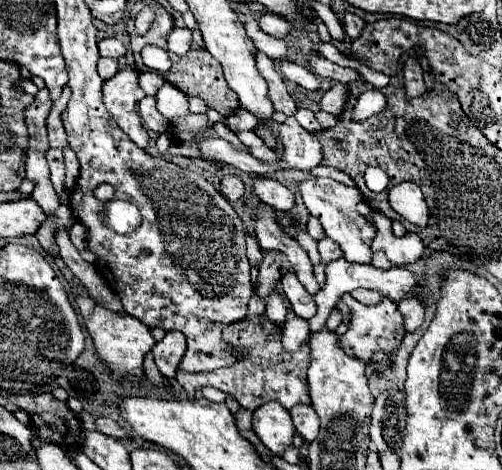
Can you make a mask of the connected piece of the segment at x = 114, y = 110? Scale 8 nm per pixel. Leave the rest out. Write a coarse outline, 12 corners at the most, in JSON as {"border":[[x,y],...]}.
{"border":[[135,66],[103,82],[103,104],[117,126],[149,146],[137,102],[145,96]]}

